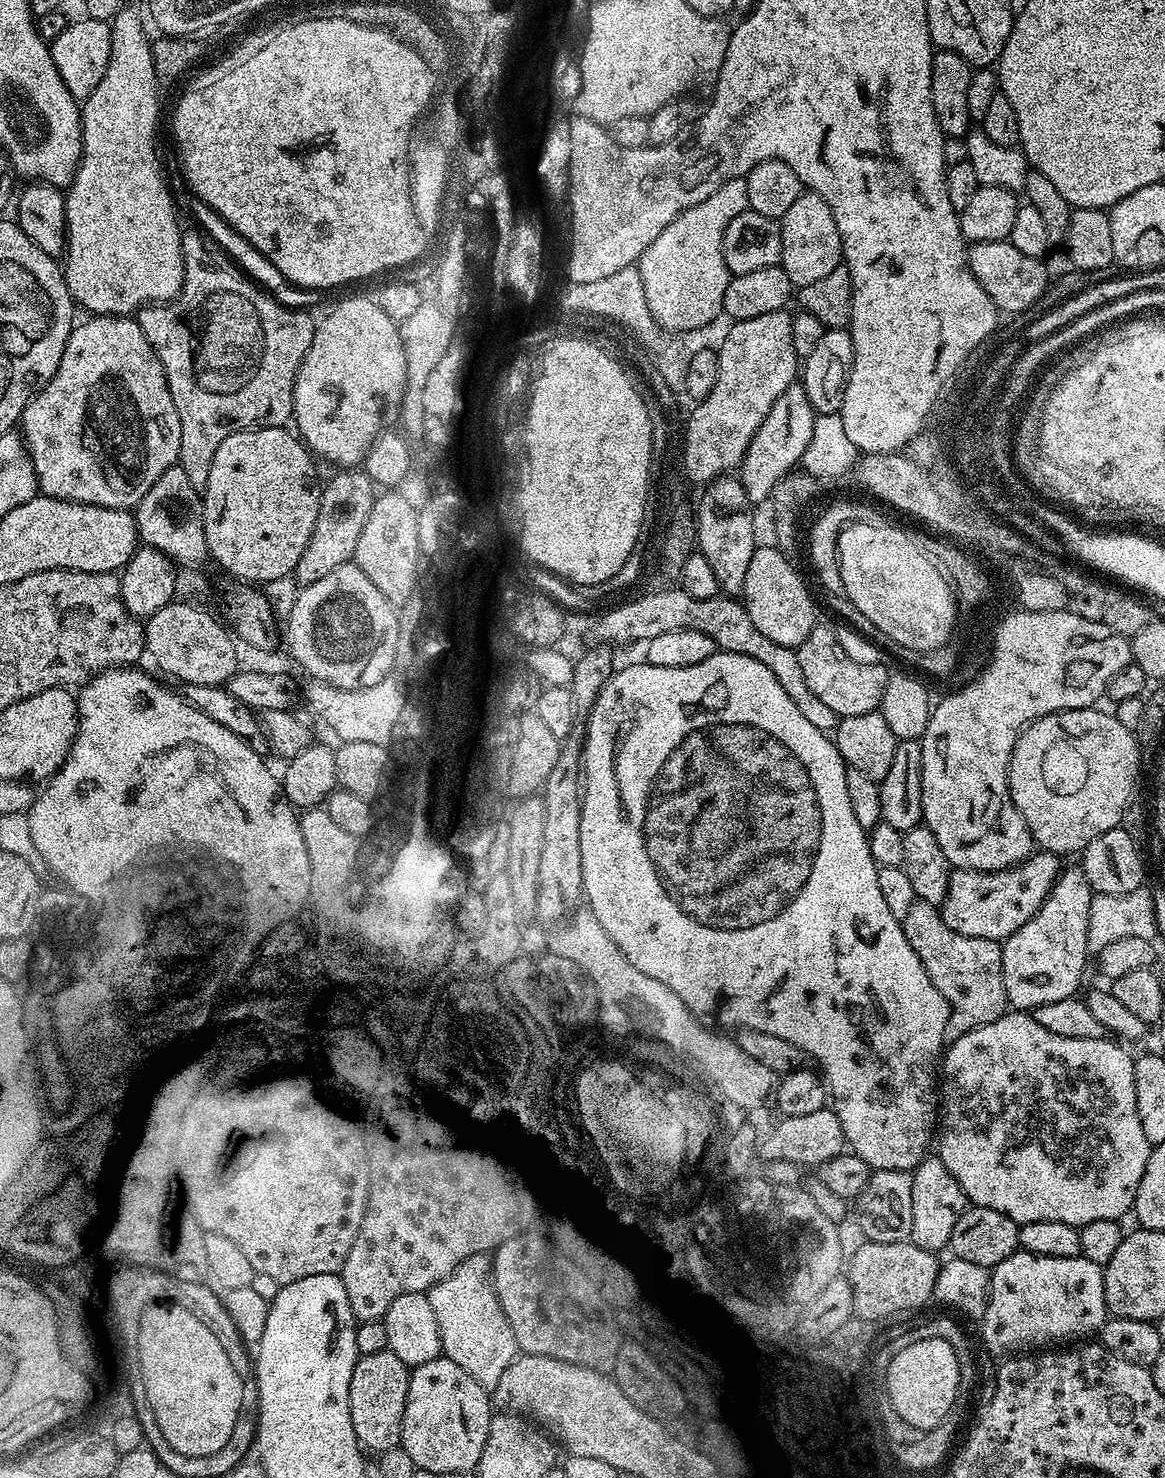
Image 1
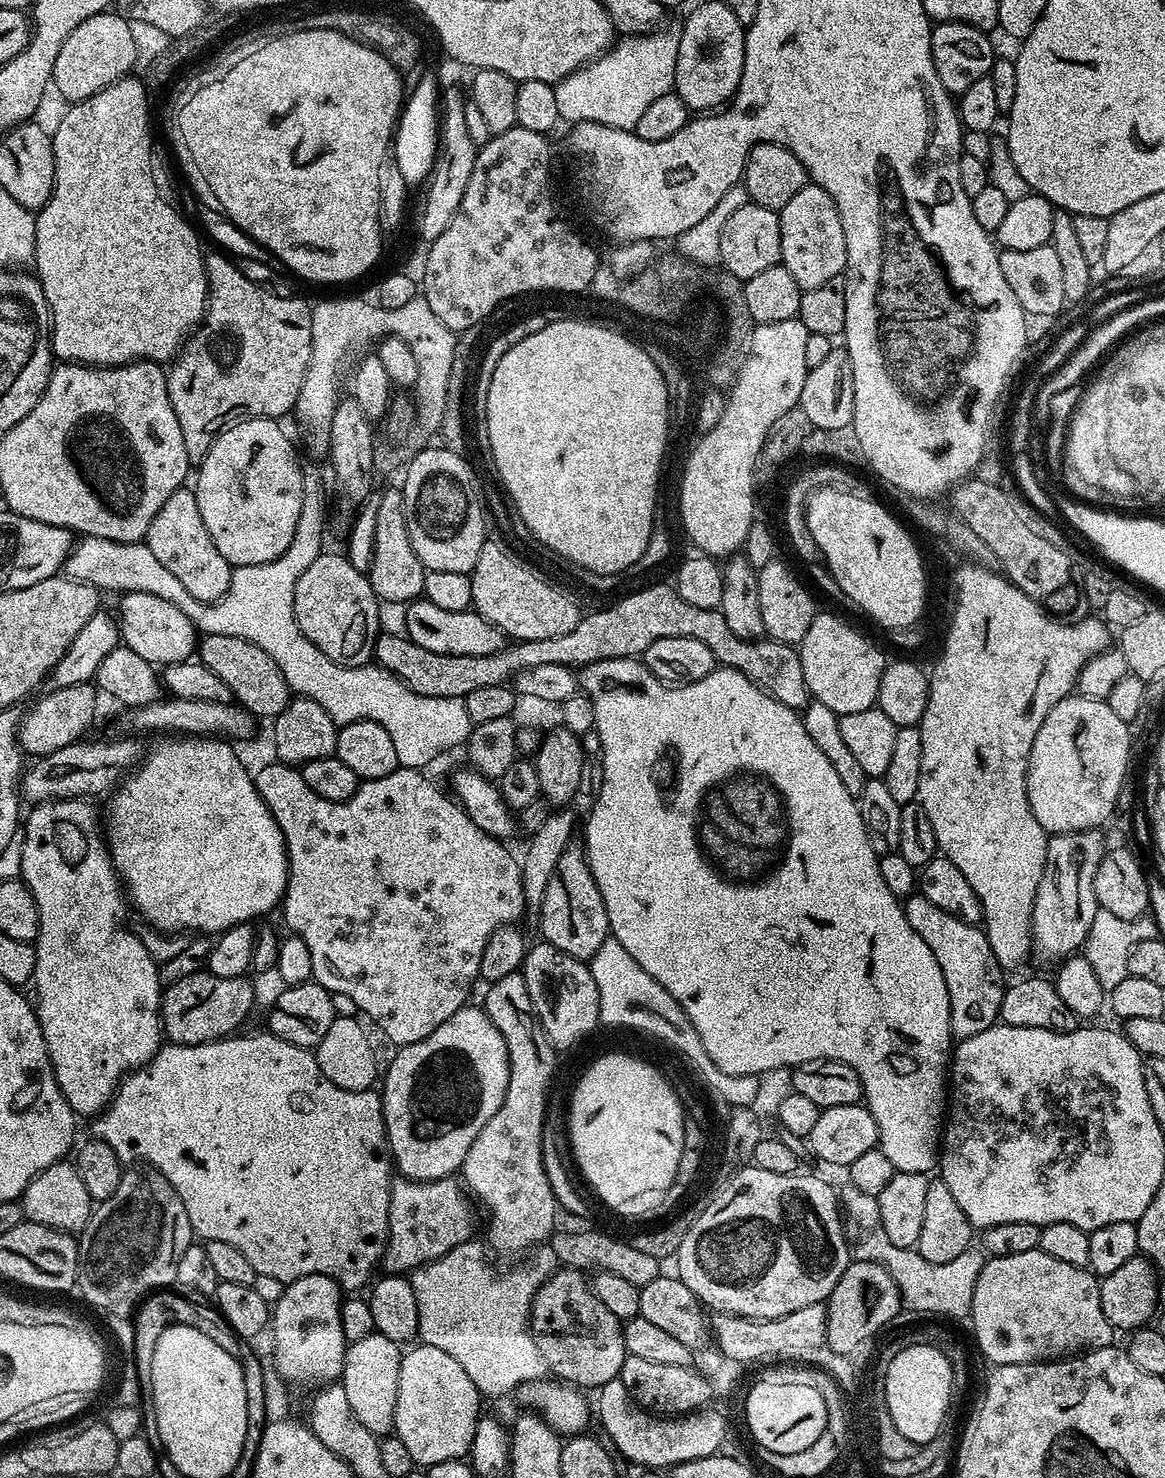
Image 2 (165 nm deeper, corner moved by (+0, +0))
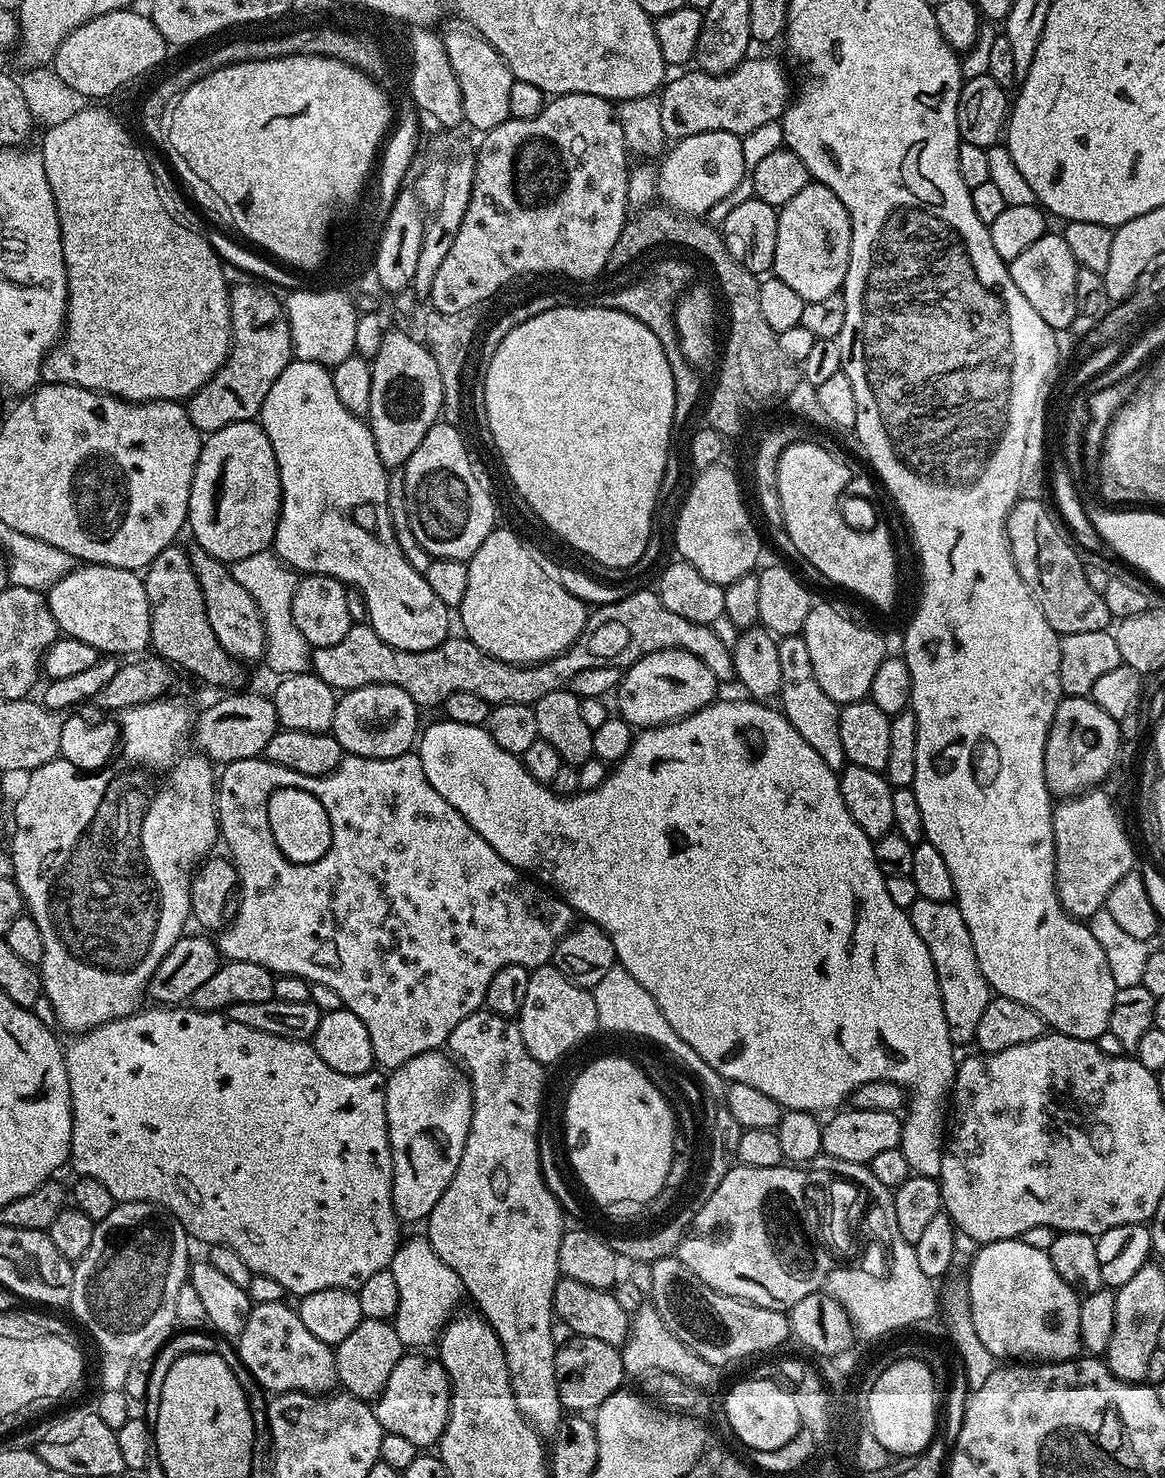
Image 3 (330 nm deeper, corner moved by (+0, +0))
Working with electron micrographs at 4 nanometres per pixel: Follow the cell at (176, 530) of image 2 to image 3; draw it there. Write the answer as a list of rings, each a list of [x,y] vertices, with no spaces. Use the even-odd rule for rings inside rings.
[[[193,547],[188,552],[188,558],[201,586],[202,598],[205,599],[206,615],[210,620],[210,627],[214,632],[222,650],[232,656],[237,662],[244,660],[264,660],[264,620],[260,617],[258,606],[242,586],[234,578],[231,567],[225,561],[214,558],[206,550]]]

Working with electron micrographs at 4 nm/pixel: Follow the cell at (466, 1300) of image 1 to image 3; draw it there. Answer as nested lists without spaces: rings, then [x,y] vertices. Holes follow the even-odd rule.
[[[423,1235],[401,1243],[392,1259],[390,1271],[398,1286],[398,1310],[394,1317],[398,1338],[408,1350],[424,1350],[427,1344],[435,1345],[445,1324],[459,1309],[456,1307],[460,1299],[465,1299],[463,1282],[450,1266],[446,1266],[446,1262],[442,1262],[442,1258],[438,1258],[438,1254],[434,1254],[434,1246],[430,1246]]]

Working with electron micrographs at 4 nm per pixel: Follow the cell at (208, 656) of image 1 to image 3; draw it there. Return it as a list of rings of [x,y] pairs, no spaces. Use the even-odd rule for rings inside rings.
[[[81,563],[48,589],[46,599],[57,629],[69,640],[86,642],[101,654],[140,654],[144,647],[149,647],[151,608],[139,571]]]

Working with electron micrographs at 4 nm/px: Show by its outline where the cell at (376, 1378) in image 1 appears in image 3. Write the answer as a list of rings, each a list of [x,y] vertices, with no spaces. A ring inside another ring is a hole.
[[[364,1319],[342,1342],[335,1345],[336,1379],[339,1387],[360,1400],[375,1401],[382,1394],[394,1366],[406,1355],[404,1343],[398,1338],[395,1323]]]

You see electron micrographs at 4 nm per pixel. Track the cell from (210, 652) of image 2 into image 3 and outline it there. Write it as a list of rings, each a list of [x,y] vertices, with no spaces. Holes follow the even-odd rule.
[[[172,545],[162,550],[148,565],[143,582],[151,608],[151,638],[149,643],[161,659],[175,667],[182,666],[192,675],[212,686],[224,686],[234,680],[239,663],[226,654],[210,627],[205,599],[193,572],[188,552]]]

